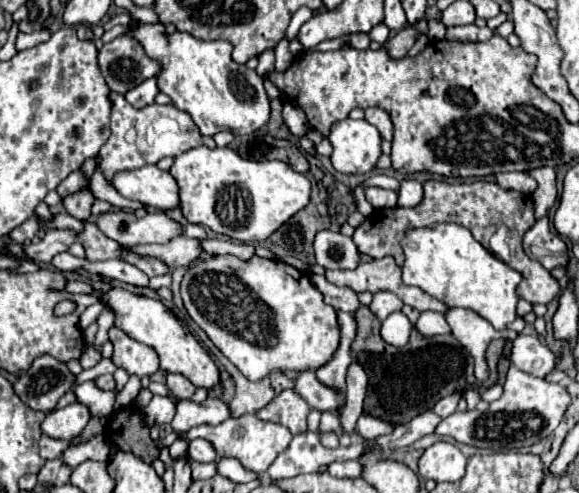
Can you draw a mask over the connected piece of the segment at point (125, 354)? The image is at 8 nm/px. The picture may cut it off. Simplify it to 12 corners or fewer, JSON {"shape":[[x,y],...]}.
{"shape":[[118,328],[108,337],[112,362],[140,378],[158,370],[158,354]]}

